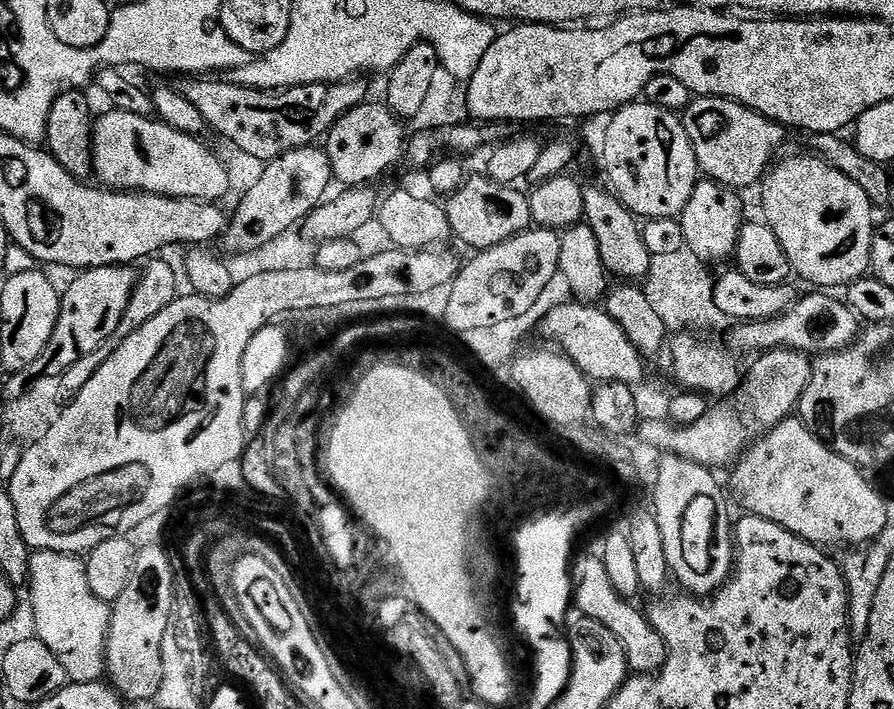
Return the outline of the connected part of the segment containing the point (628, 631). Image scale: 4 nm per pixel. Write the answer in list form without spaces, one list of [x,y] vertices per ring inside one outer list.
[[[577,555],[574,560],[574,572],[578,577],[574,584],[574,605],[576,604],[577,608],[575,611],[581,616],[589,616],[602,622],[602,626],[606,626],[606,630],[610,630],[610,634],[614,634],[618,642],[622,642],[622,650],[628,659],[628,667],[633,673],[655,673],[664,665],[668,657],[668,647],[662,634],[654,630],[647,615],[641,609],[639,612],[632,605],[635,603],[631,599],[620,596],[618,590],[610,586],[610,577],[606,575],[606,566],[599,555],[579,556]]]

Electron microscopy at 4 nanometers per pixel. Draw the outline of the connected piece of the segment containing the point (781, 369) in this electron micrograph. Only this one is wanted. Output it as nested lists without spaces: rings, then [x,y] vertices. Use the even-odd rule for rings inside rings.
[[[775,348],[753,360],[756,361],[749,372],[747,369],[743,373],[739,388],[723,402],[717,403],[720,404],[717,408],[716,405],[709,407],[707,414],[698,418],[698,422],[681,430],[664,418],[645,419],[638,428],[639,439],[656,448],[660,454],[682,456],[713,470],[735,465],[757,440],[797,411],[812,373],[812,360],[805,353],[789,348]]]

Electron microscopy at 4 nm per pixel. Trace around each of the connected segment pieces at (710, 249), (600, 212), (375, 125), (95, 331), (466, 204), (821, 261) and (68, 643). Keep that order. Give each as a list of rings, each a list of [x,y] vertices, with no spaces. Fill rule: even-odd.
[[[704,178],[694,186],[690,202],[681,210],[679,217],[684,235],[684,246],[705,262],[724,260],[736,251],[740,231],[745,226],[743,202],[735,188],[728,188],[713,180]]]
[[[584,188],[584,220],[598,237],[598,250],[602,254],[604,268],[613,277],[621,276],[618,277],[621,281],[643,281],[653,257],[650,250],[646,250],[646,242],[642,242],[641,221],[621,202],[619,196],[604,188]]]
[[[365,102],[350,110],[331,128],[326,137],[326,151],[332,175],[344,186],[364,186],[388,172],[406,156],[406,135],[401,121],[383,103]]]
[[[118,264],[105,268],[89,268],[81,271],[68,289],[63,289],[58,322],[46,350],[42,350],[42,354],[38,354],[34,362],[7,377],[8,381],[4,384],[5,401],[20,400],[39,379],[62,376],[84,355],[93,354],[94,350],[107,342],[118,329],[131,300],[132,291],[136,288],[138,276],[132,271],[131,267]]]
[[[484,174],[467,177],[463,186],[452,193],[445,203],[445,212],[455,239],[479,252],[528,230],[532,224],[530,204],[528,196],[520,190],[511,185],[494,183]]]
[[[807,155],[792,156],[784,161],[781,159],[765,175],[762,181],[764,223],[770,230],[774,230],[778,242],[782,242],[782,250],[786,250],[786,258],[791,262],[792,271],[797,277],[800,275],[802,279],[809,280],[812,286],[820,290],[843,289],[869,271],[872,262],[874,205],[862,186],[846,178],[842,170],[830,166],[821,156]]]
[[[37,552],[28,557],[27,591],[32,591],[32,620],[36,623],[35,635],[43,644],[50,646],[62,662],[69,681],[73,684],[95,684],[105,675],[104,648],[108,644],[108,627],[112,621],[109,601],[98,598],[90,590],[90,578],[86,578],[85,561],[67,552]]]

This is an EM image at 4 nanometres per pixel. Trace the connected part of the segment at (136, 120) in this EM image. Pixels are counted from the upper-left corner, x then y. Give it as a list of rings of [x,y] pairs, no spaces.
[[[108,110],[92,130],[92,171],[105,189],[117,192],[149,192],[170,198],[223,201],[228,192],[228,168],[203,144],[203,139],[166,126],[158,118]]]

